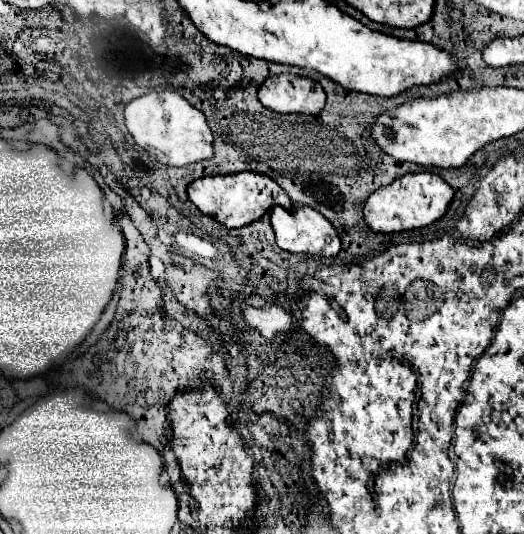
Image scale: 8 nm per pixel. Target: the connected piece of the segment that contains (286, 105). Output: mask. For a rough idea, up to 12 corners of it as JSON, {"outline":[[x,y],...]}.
{"outline":[[294,73],[268,77],[258,99],[276,113],[318,115],[320,83]]}

